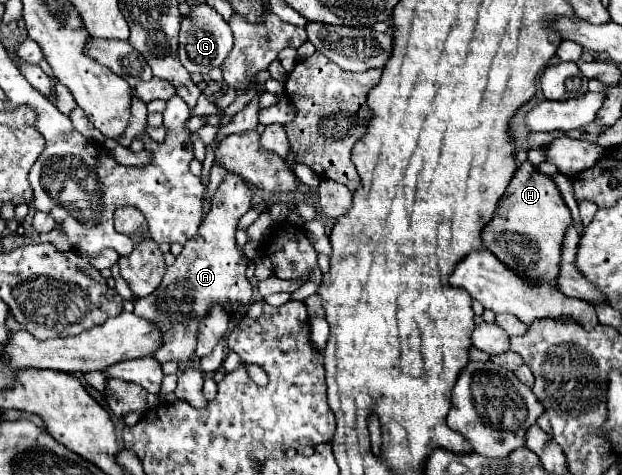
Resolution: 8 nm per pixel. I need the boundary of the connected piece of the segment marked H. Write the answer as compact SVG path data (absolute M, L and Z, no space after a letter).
M525 161L515 171L507 193L499 201L495 217L483 229L481 239L483 245L517 275L529 281L547 281L557 285L561 243L569 225L571 213L553 177L539 173L531 161Z

